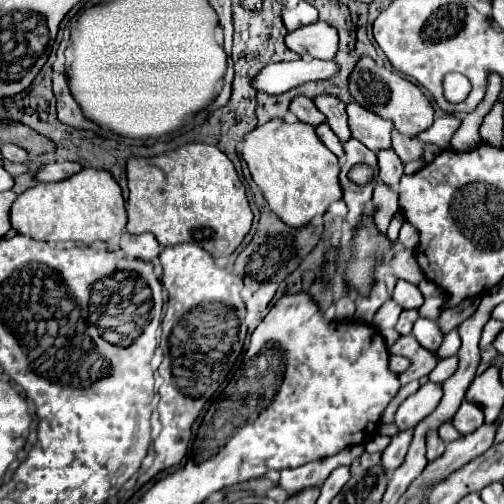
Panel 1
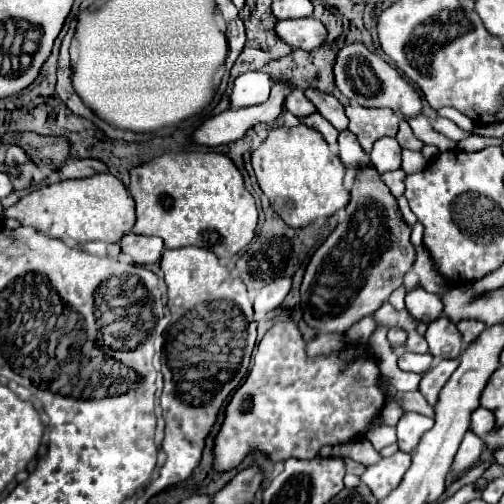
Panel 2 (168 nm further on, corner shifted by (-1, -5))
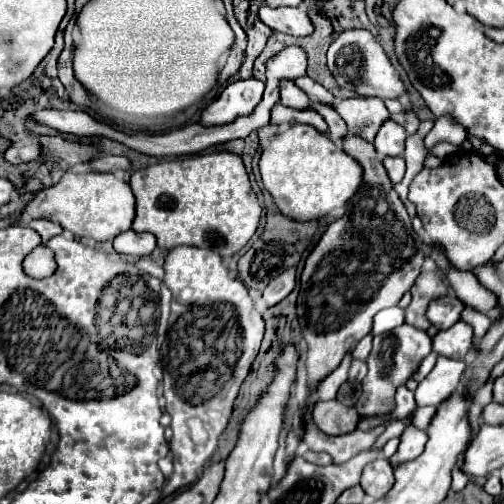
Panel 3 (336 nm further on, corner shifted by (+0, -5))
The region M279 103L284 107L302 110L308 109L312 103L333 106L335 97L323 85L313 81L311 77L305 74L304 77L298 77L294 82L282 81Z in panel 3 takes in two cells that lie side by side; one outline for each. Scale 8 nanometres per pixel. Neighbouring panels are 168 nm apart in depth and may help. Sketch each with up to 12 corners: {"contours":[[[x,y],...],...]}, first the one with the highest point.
{"contours":[[[306,74],[294,83],[311,103],[334,105],[335,97]],[[293,81],[280,84],[280,101],[291,109],[308,109],[307,94]]]}

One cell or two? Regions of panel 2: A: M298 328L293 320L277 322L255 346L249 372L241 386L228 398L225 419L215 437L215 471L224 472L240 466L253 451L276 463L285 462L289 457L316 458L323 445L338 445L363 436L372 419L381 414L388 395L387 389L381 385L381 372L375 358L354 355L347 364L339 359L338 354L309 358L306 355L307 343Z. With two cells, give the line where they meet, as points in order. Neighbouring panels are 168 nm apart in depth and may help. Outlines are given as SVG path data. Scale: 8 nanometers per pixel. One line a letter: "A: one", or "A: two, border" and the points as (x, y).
A: one

